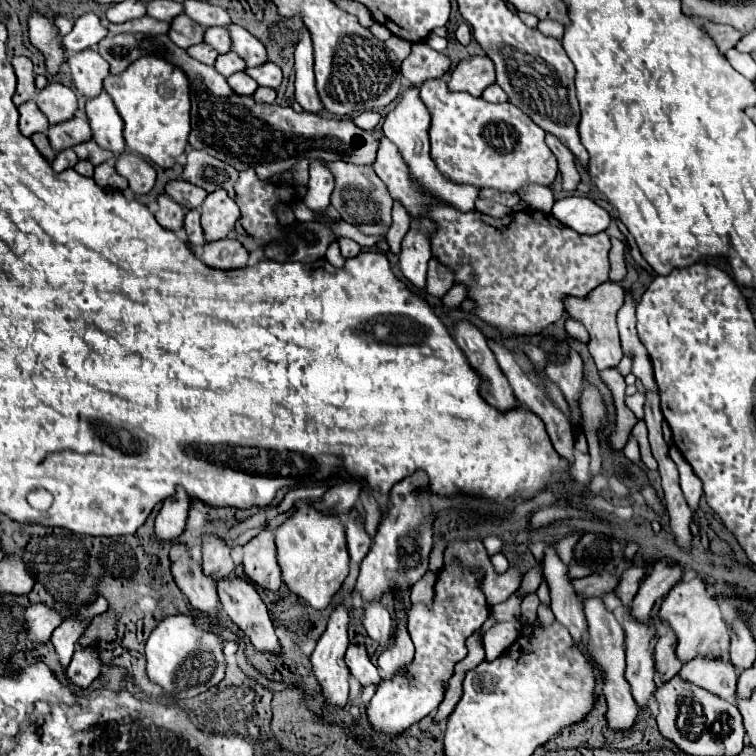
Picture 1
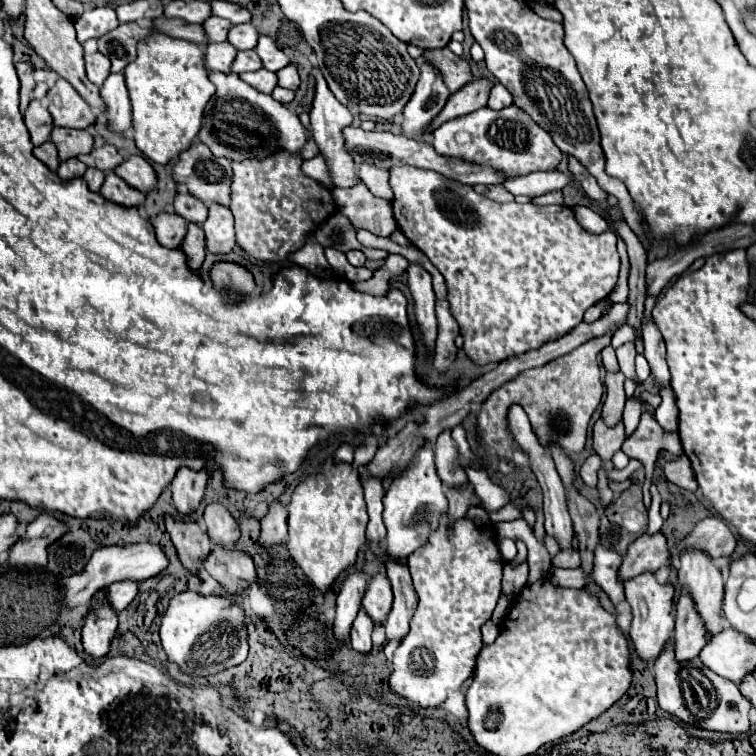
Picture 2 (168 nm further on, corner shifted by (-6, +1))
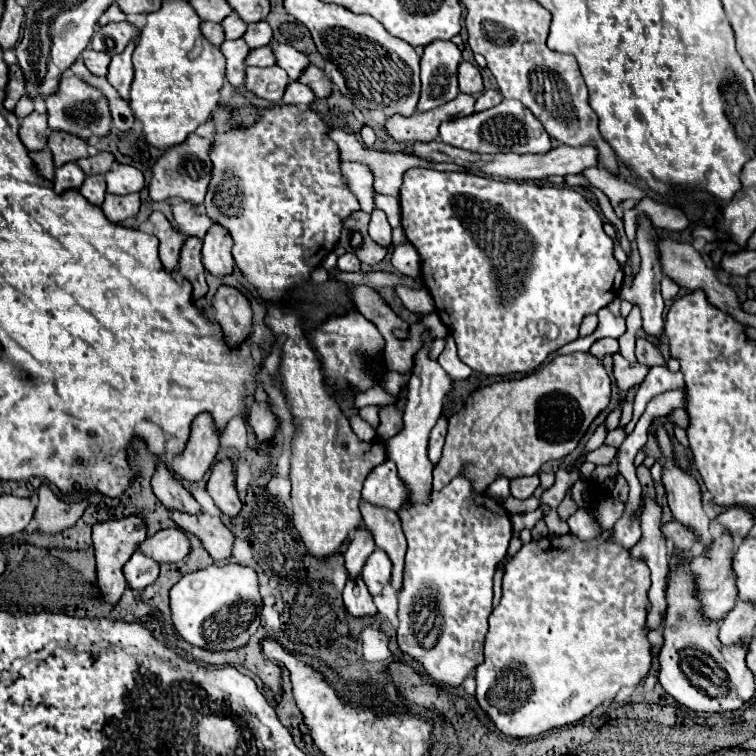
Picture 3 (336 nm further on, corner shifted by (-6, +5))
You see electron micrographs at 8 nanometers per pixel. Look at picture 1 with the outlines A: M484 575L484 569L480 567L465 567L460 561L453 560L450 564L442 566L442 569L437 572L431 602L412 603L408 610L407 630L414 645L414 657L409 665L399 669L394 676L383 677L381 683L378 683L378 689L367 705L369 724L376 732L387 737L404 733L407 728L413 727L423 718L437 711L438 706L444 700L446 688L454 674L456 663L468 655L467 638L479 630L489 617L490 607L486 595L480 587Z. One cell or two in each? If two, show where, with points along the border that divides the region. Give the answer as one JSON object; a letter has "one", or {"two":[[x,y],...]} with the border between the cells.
{"A":"one"}

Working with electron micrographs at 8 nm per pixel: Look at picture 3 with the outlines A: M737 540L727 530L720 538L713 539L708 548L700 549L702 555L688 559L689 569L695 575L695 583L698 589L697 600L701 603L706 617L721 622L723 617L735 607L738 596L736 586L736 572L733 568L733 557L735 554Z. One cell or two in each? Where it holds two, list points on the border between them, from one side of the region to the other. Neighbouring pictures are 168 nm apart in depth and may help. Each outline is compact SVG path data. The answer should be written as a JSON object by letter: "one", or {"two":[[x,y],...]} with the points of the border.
{"A":"one"}

